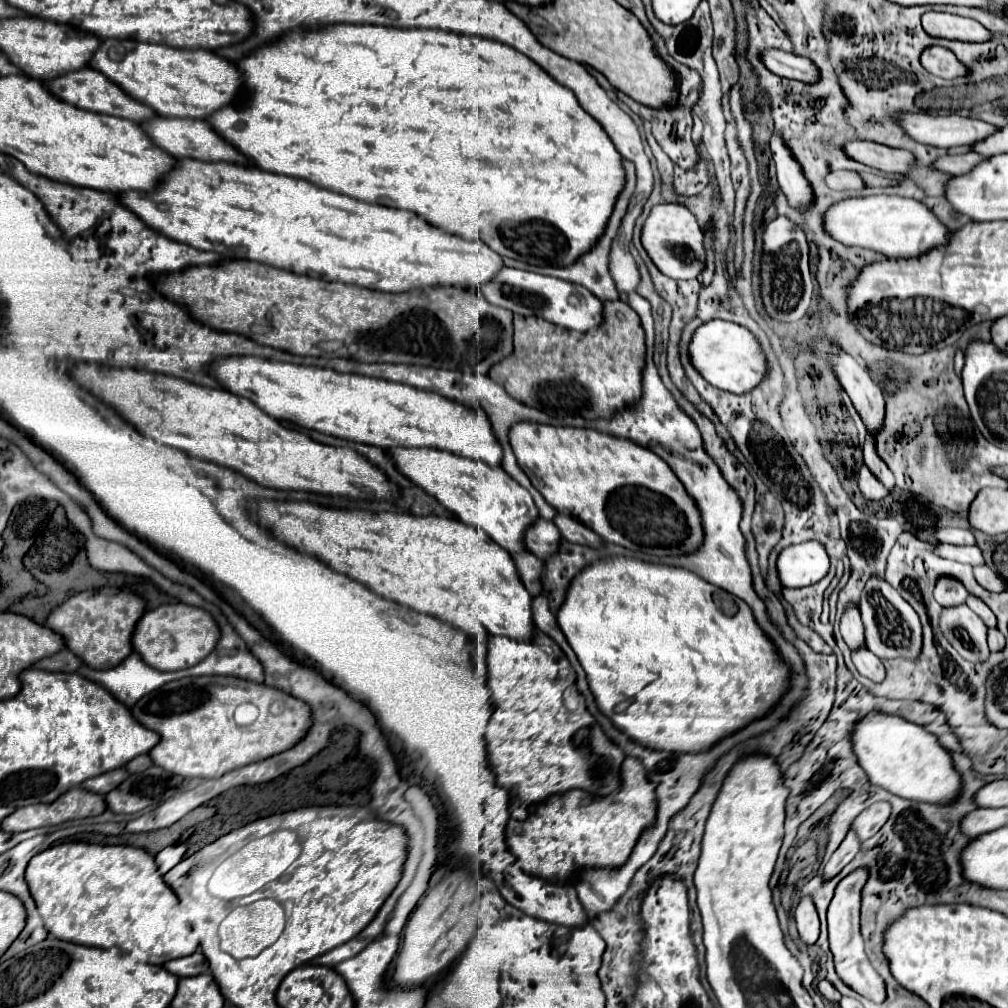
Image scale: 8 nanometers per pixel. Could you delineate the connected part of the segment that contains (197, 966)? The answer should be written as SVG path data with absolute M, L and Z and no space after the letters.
M196 951L188 957L180 957L180 959L172 959L164 965L170 973L178 975L178 977L192 977L192 975L200 975L200 973L208 973L208 963L206 957L202 955L202 951Z

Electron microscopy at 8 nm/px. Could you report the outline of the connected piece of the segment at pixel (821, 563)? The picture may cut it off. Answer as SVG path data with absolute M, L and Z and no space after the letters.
M804 541L786 547L778 557L778 573L784 587L796 589L818 583L830 569L830 557L820 541Z

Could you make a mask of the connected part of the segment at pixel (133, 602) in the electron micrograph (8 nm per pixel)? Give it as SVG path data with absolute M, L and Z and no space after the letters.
M100 587L94 591L82 591L72 595L60 607L56 607L44 625L60 633L66 647L84 659L94 669L110 669L122 663L132 653L132 633L136 623L146 611L146 601L128 591L116 587Z

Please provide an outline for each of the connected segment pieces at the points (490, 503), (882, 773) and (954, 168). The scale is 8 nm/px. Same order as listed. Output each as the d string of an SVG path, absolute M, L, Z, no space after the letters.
M430 449L390 451L390 455L394 455L394 463L402 467L402 473L408 479L412 479L432 497L436 497L450 513L456 515L456 519L486 531L486 535L508 553L528 551L522 541L522 535L530 525L540 519L538 507L534 505L530 493L514 479L510 479L510 475L506 475L502 467L490 467L482 461L462 459L446 451Z
M870 713L854 731L854 753L870 783L908 801L930 805L950 805L958 799L962 777L954 771L952 755L938 739L920 725L886 713Z
M966 153L966 155L946 155L942 159L938 159L938 163L934 163L936 169L944 171L944 173L952 173L952 175L964 175L970 173L978 163L982 163L986 157L980 153Z

